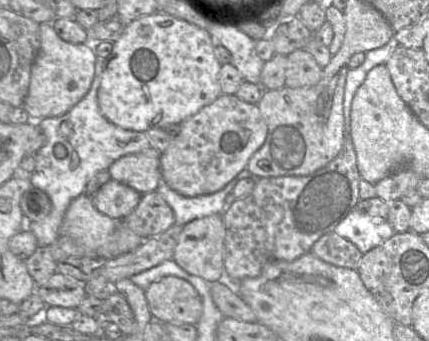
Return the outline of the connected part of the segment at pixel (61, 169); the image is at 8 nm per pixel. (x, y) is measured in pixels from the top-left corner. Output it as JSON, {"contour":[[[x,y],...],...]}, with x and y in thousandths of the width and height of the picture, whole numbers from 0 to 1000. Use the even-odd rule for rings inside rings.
{"contour":[[[214,261],[156,331],[82,355],[107,402],[107,416],[89,449],[114,463],[117,493],[100,507],[79,501],[70,513],[70,528],[75,545],[112,569],[121,592],[121,616],[98,648],[63,654],[61,666],[79,683],[91,721],[107,721],[138,698],[140,669],[161,598],[170,584],[198,566],[205,531],[221,510],[252,499],[287,457],[324,449],[354,431],[340,387],[296,381],[247,349],[233,328],[228,293],[217,293]],[[138,422],[156,440],[156,457],[149,463],[133,463],[126,452],[128,431]]]}

